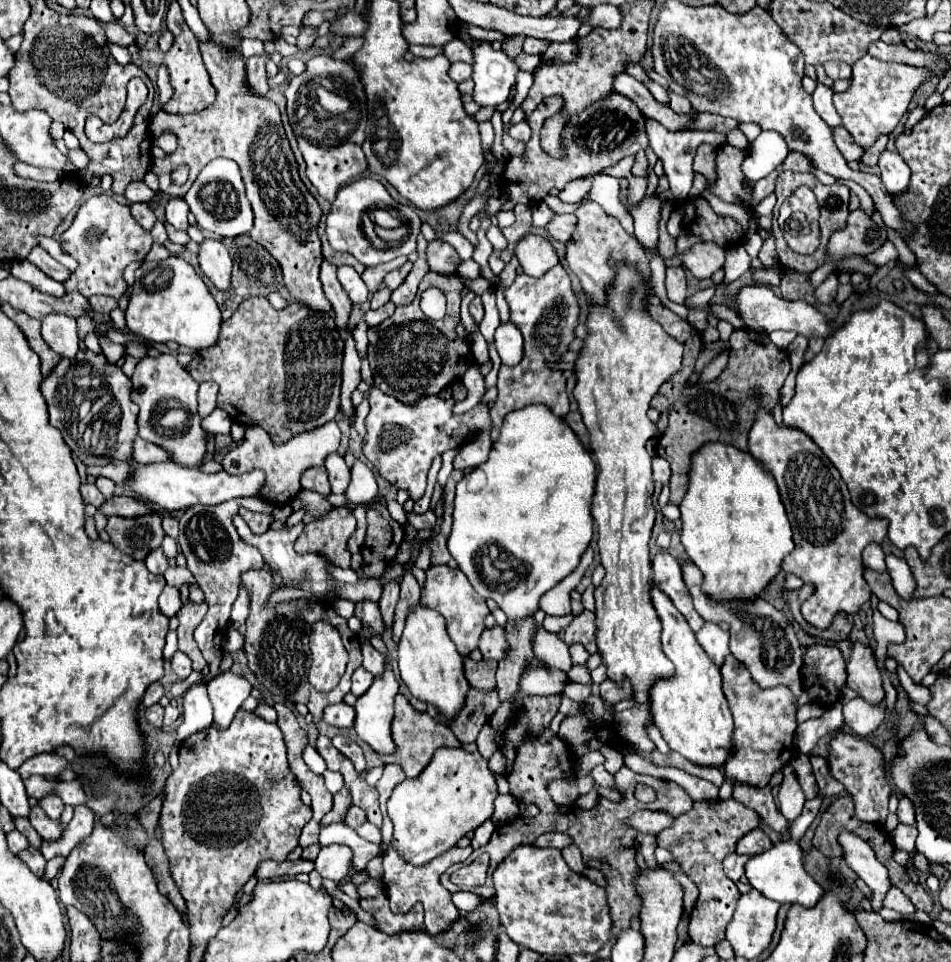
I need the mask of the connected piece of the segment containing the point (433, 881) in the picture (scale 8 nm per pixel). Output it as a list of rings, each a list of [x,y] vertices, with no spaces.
[[[451,847],[443,855],[435,857],[431,863],[425,863],[425,867],[413,867],[405,859],[401,859],[393,849],[389,849],[383,855],[383,867],[385,867],[383,885],[385,885],[385,893],[391,901],[391,911],[393,913],[407,913],[417,901],[421,901],[425,905],[425,925],[427,925],[429,933],[437,933],[437,931],[445,929],[449,923],[453,923],[459,917],[459,909],[453,905],[451,893],[439,883],[439,877],[451,865],[465,861],[471,853],[473,853],[473,847],[465,847],[465,849]]]

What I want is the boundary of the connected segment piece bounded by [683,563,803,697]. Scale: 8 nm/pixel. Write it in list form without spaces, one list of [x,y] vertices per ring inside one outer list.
[[[693,563],[683,565],[683,579],[687,583],[689,593],[693,595],[693,605],[697,609],[697,613],[705,621],[729,623],[731,655],[749,669],[753,681],[759,687],[771,689],[771,687],[785,685],[791,689],[791,693],[795,697],[799,697],[803,693],[801,675],[799,675],[799,669],[803,663],[801,661],[803,651],[795,637],[791,621],[785,617],[783,611],[775,609],[773,605],[769,605],[763,599],[753,599],[751,603],[715,603],[713,599],[707,599],[707,595],[703,595],[703,575]]]

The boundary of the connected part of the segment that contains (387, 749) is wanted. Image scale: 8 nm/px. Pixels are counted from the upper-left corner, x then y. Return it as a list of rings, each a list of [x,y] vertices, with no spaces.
[[[387,659],[387,667],[355,703],[355,723],[353,729],[379,753],[391,753],[395,749],[391,739],[391,719],[394,715],[394,699],[399,691],[399,683]]]

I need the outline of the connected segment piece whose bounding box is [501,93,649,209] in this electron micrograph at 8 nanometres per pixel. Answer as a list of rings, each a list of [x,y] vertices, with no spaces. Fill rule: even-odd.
[[[611,93],[611,95],[607,95],[607,99],[599,99],[599,101],[591,103],[579,115],[579,121],[567,123],[567,127],[561,135],[563,157],[551,157],[539,145],[539,131],[541,131],[545,119],[551,115],[557,115],[559,111],[563,111],[563,97],[553,95],[545,101],[541,101],[537,105],[537,109],[525,119],[529,123],[533,135],[525,143],[523,155],[509,157],[509,161],[503,167],[501,187],[507,193],[507,201],[505,201],[503,209],[513,209],[517,203],[523,203],[523,205],[539,203],[549,195],[551,189],[563,189],[567,181],[577,179],[577,177],[597,175],[603,169],[609,169],[615,163],[619,163],[623,157],[635,155],[637,151],[647,149],[647,145],[649,145],[647,135],[645,135],[643,113],[639,111],[639,107],[631,99],[627,99],[619,93]]]

